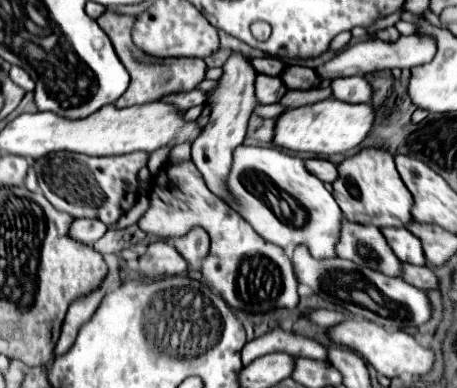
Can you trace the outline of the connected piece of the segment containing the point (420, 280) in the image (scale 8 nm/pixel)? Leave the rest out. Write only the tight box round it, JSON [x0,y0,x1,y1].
[402,264,438,290]

